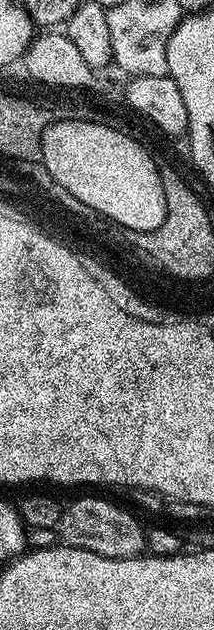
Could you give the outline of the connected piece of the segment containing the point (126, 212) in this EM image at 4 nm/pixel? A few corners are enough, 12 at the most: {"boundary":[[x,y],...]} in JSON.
{"boundary":[[111,123],[58,125],[49,171],[128,227],[165,216],[160,166]]}

